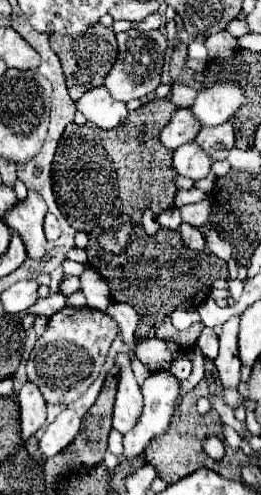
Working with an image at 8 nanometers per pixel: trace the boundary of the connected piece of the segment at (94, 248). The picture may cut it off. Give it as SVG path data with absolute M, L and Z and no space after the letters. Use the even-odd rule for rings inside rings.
M133 224L133 232L131 232L129 244L123 254L105 252L99 246L97 236L93 236L87 246L87 256L89 256L89 264L95 268L95 272L99 272L103 276L103 280L109 284L111 300L131 304L137 310L137 314L139 314L137 334L141 338L147 338L147 332L151 328L155 328L157 324L161 324L163 318L169 316L173 310L199 308L209 298L215 276L229 278L227 262L223 262L215 254L207 254L207 252L201 252L199 256L195 256L195 252L189 252L183 246L179 232L171 230L171 228L161 228L155 236L149 236L141 224ZM177 258L195 258L199 264L193 268L191 274L177 274L171 266L171 262Z

